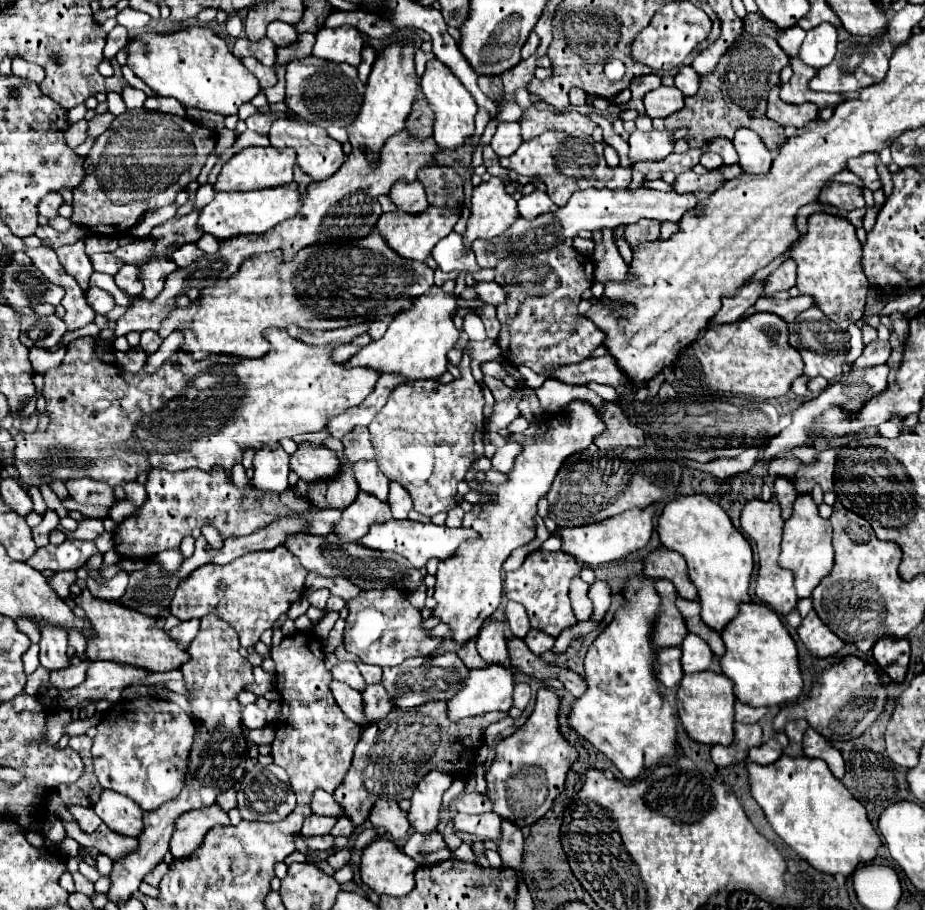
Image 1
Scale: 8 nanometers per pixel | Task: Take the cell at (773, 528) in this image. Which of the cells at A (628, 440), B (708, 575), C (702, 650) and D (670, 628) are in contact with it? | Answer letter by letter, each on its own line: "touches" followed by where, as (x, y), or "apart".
A: apart
B: touches (752, 547)
C: apart
D: apart

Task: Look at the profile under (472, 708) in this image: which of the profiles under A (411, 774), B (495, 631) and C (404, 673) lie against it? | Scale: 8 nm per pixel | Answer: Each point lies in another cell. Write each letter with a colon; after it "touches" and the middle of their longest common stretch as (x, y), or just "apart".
A: touches (471, 715)
B: touches (498, 662)
C: touches (462, 686)

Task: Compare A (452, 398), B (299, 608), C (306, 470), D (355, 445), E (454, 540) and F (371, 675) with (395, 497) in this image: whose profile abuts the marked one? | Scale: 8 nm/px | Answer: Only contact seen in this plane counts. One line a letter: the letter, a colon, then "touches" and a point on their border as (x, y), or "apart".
A: touches (407, 491)
B: apart
C: apart
D: apart
E: touches (400, 519)
F: apart

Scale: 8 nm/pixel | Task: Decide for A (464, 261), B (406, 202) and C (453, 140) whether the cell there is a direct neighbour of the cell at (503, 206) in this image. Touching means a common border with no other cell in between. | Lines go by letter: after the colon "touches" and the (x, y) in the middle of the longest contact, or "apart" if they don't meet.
A: touches (464, 243)
B: apart
C: apart

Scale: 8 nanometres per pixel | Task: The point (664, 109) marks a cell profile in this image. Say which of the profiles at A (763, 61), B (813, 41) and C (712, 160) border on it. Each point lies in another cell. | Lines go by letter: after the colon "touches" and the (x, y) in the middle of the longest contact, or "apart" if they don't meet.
A: touches (677, 109)
B: apart
C: apart

